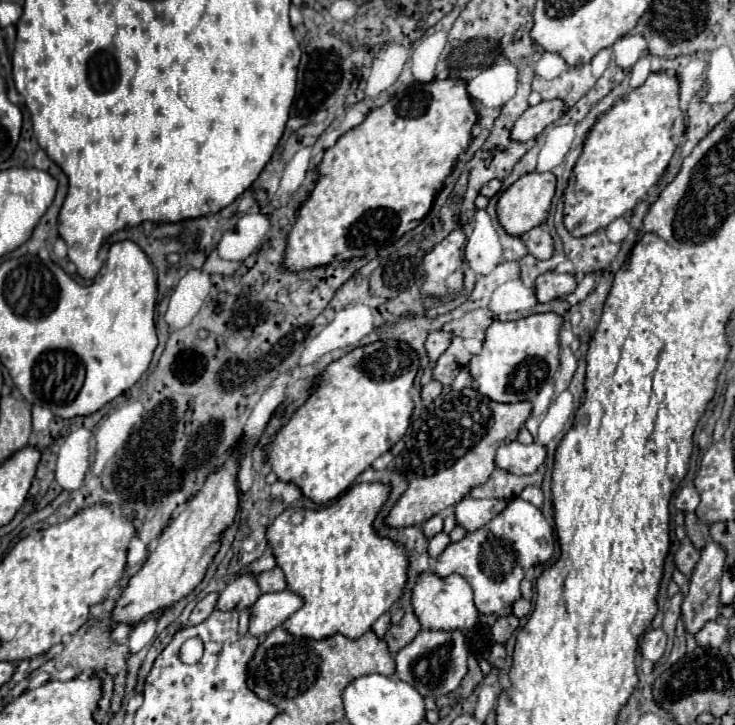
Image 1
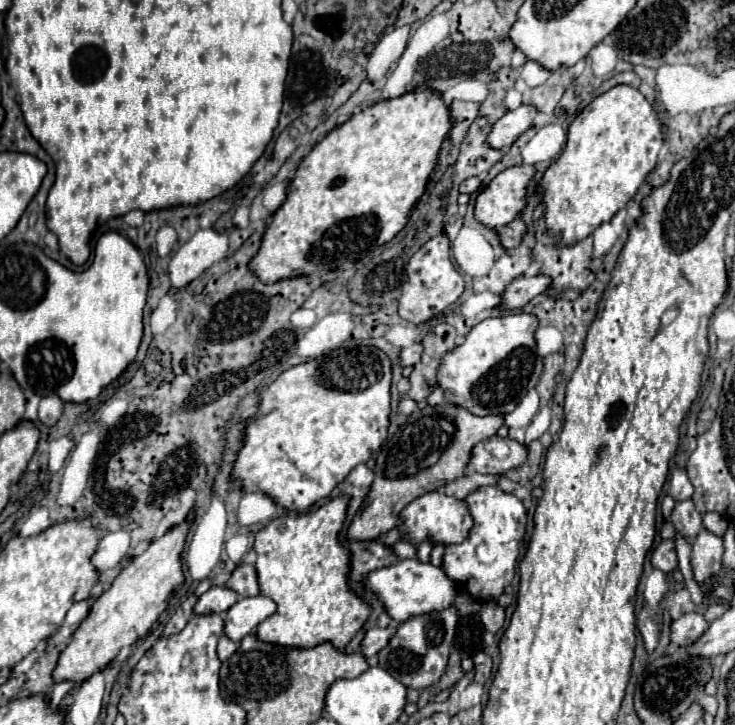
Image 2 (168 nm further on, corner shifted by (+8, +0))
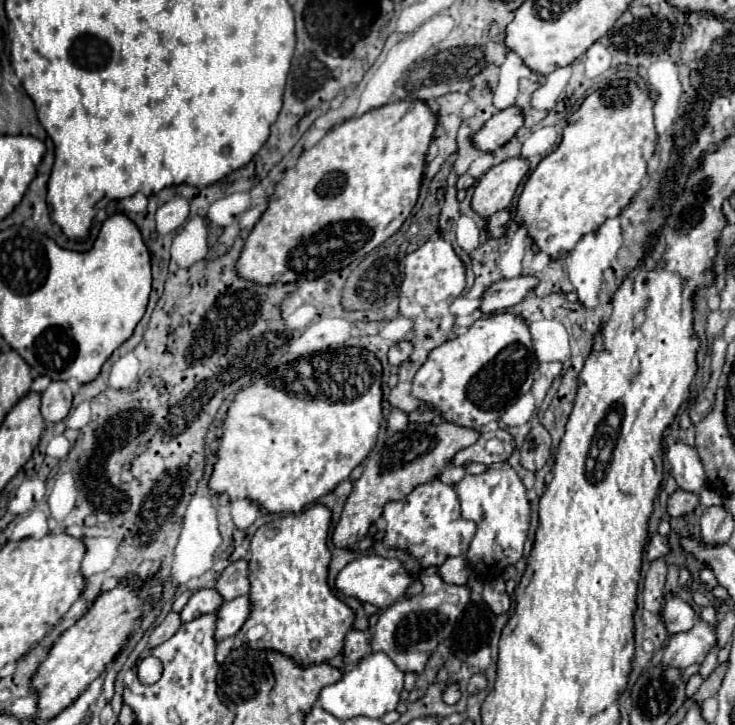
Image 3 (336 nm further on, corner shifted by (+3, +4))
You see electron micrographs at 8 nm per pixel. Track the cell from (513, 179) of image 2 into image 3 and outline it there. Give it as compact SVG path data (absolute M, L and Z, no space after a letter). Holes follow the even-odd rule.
M523 157L507 159L491 167L475 185L471 207L483 219L511 205L521 179L529 173L529 161Z

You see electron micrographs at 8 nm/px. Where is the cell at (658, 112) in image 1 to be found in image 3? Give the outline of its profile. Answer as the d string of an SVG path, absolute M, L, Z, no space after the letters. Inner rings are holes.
M629 79L611 81L605 89L593 91L569 117L563 129L561 145L549 153L529 175L517 203L515 219L523 221L529 237L553 259L559 251L571 251L585 233L599 229L605 219L617 217L629 205L633 195L641 189L641 183L647 175L647 163L655 153L655 145L657 131L653 123L653 99L649 93L641 91Z

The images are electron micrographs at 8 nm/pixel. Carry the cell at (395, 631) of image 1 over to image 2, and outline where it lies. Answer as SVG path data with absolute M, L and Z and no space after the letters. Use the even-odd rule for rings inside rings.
M374 627L374 629L368 629L364 639L362 639L362 643L360 643L360 653L366 659L374 659L378 655L378 651L390 641L392 635L394 635L394 627L386 627L386 629Z

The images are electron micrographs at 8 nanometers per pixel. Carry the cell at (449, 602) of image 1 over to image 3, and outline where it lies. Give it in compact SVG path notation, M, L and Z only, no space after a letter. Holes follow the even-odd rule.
M365 555L355 561L351 561L335 579L335 585L345 595L357 597L363 603L371 603L379 609L387 609L393 603L397 603L401 597L407 595L409 587L413 585L413 575L405 569L405 565L399 559L385 559L379 555Z

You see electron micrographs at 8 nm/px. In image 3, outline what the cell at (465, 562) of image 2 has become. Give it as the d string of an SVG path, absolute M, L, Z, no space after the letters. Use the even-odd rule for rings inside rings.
M497 463L481 475L465 475L463 481L455 485L455 491L461 501L461 515L477 525L465 559L481 581L491 581L499 577L507 565L515 565L523 555L531 513L525 487L507 463Z

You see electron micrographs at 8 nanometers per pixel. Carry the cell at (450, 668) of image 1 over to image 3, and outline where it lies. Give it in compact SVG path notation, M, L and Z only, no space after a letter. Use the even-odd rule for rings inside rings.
M425 567L421 571L421 581L423 581L423 591L415 597L407 597L397 601L397 605L391 605L379 615L379 621L373 631L373 641L371 649L381 651L389 655L389 659L403 671L403 673L423 673L431 655L437 651L439 643L447 639L457 623L457 617L461 615L463 607L467 605L467 587L457 587L457 585L447 585L439 577L437 567ZM423 599L437 601L439 605L435 609L423 609Z

